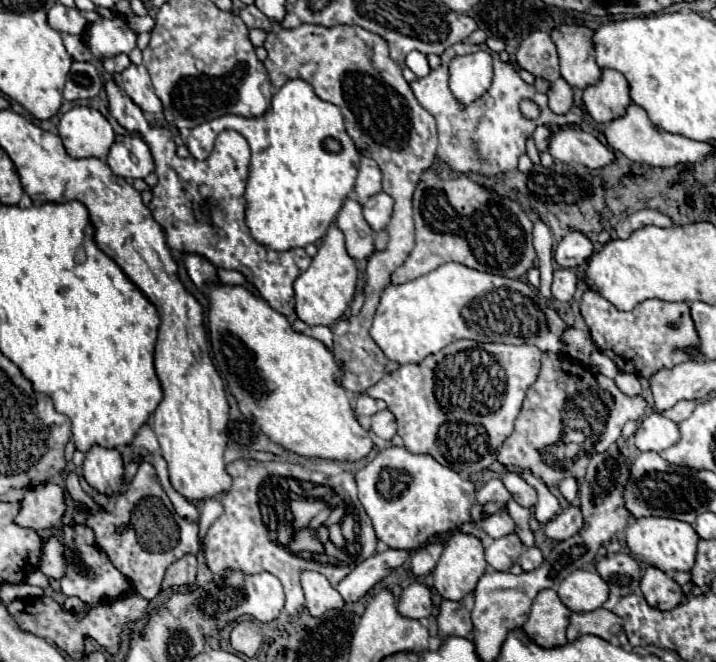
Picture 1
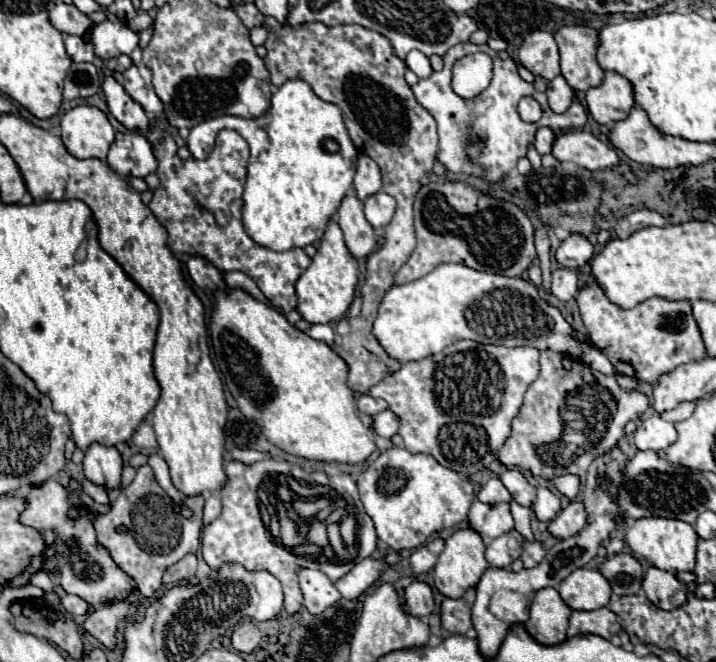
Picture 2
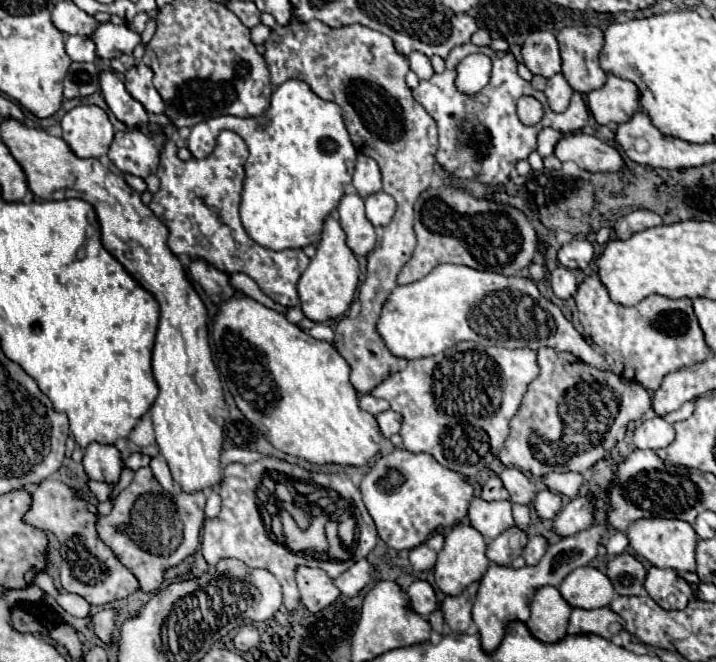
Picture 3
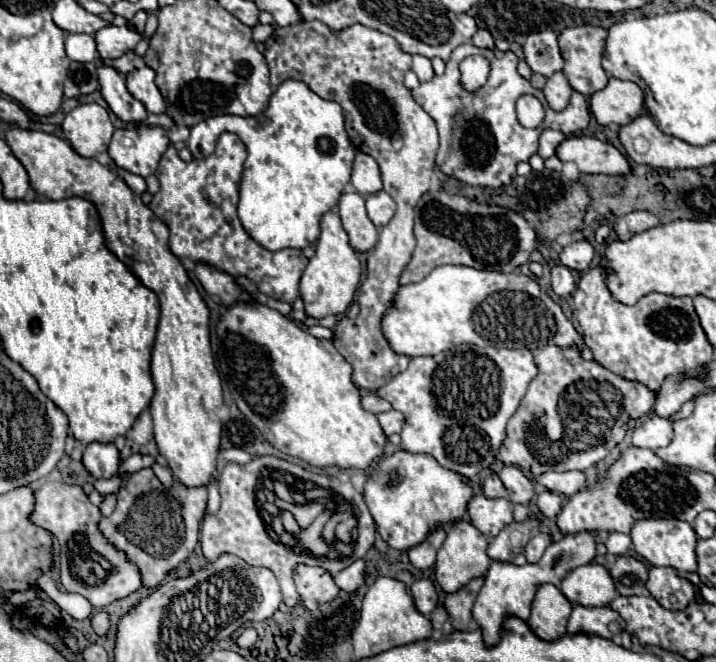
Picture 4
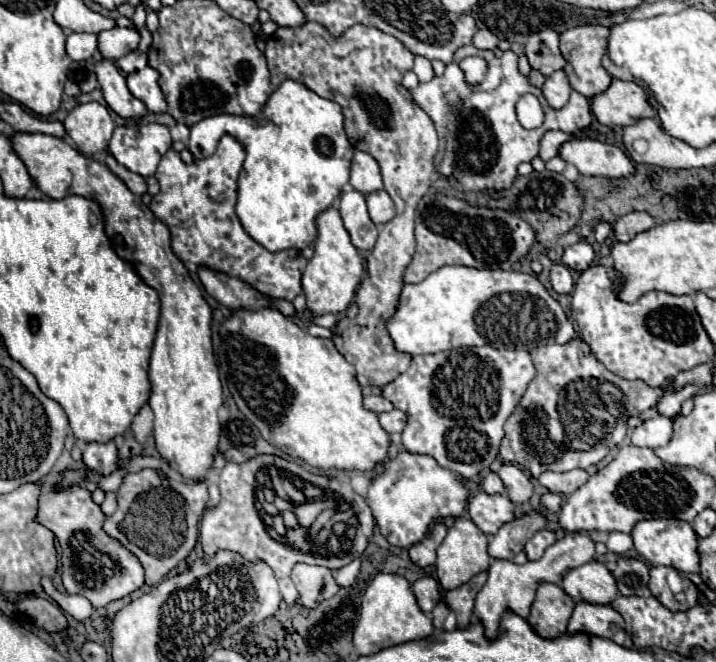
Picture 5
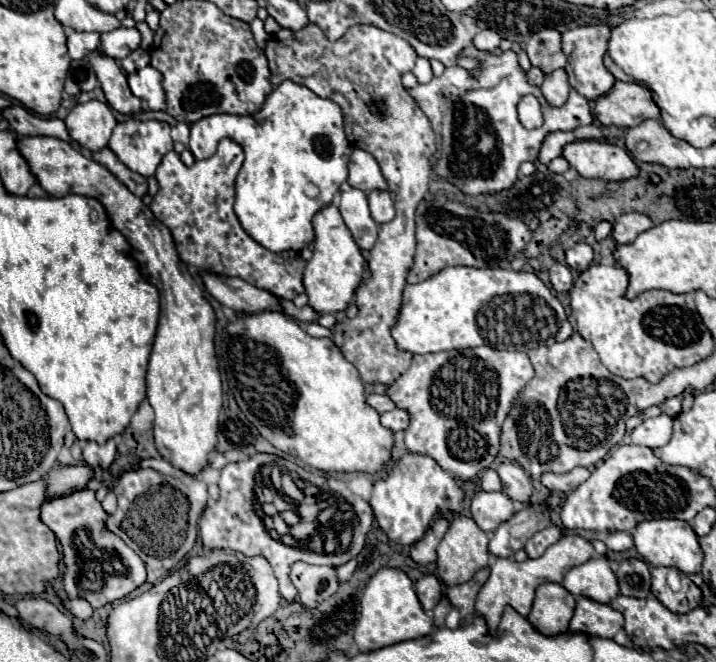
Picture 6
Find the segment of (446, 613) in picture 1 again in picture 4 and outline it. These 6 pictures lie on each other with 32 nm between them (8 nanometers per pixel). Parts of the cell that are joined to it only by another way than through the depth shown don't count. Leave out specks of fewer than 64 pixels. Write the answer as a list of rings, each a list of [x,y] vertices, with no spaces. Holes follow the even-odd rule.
[[[482,578],[472,580],[468,586],[464,586],[456,594],[448,594],[444,600],[444,608],[448,616],[452,618],[452,628],[458,632],[464,632],[472,624],[472,604],[476,600],[476,594],[482,586]]]

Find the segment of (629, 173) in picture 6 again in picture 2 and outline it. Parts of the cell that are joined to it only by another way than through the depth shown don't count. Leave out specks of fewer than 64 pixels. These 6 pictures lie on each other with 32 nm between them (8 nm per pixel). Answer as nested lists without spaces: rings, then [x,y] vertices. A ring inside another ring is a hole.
[[[584,130],[558,132],[552,144],[552,156],[560,162],[574,162],[588,170],[604,170],[618,164],[616,150]]]

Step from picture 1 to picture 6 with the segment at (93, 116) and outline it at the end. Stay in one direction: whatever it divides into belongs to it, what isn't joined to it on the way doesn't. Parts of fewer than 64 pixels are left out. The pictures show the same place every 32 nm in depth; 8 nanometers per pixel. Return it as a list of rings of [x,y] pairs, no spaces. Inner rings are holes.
[[[98,100],[76,104],[64,122],[70,138],[88,152],[100,152],[106,148],[116,126],[108,104]]]

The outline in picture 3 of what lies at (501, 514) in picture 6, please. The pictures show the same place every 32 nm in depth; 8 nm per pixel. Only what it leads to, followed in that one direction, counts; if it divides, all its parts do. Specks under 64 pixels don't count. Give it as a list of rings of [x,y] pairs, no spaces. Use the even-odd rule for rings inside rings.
[[[474,498],[468,510],[468,520],[470,520],[470,526],[476,528],[486,538],[496,538],[504,530],[514,526],[510,502],[506,500],[484,502],[482,498]]]

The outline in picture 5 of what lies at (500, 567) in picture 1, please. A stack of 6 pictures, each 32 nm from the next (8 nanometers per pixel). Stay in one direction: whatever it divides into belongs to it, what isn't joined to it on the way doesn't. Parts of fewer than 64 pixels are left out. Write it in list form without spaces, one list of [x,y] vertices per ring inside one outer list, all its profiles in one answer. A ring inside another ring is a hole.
[[[528,512],[526,516],[504,524],[498,530],[498,534],[490,538],[488,554],[498,560],[512,560],[518,552],[524,550],[532,534],[536,534],[544,526],[546,526],[546,518],[540,512]]]

